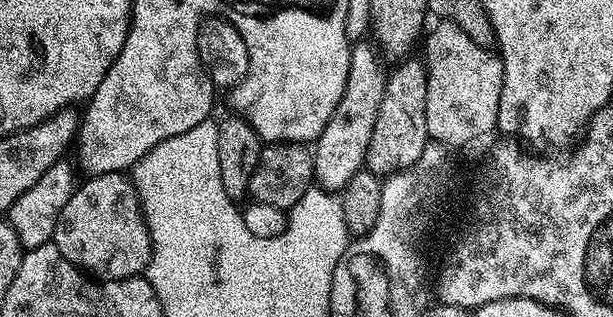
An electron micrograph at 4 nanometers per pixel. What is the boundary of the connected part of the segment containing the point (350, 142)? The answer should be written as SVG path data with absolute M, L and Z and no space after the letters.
M356 43L352 47L350 72L341 102L319 139L314 141L315 179L319 188L330 193L342 193L348 182L360 175L364 167L369 138L373 138L373 122L377 122L377 110L381 110L381 98L387 89L385 70L383 72L376 57L376 51L365 44Z

